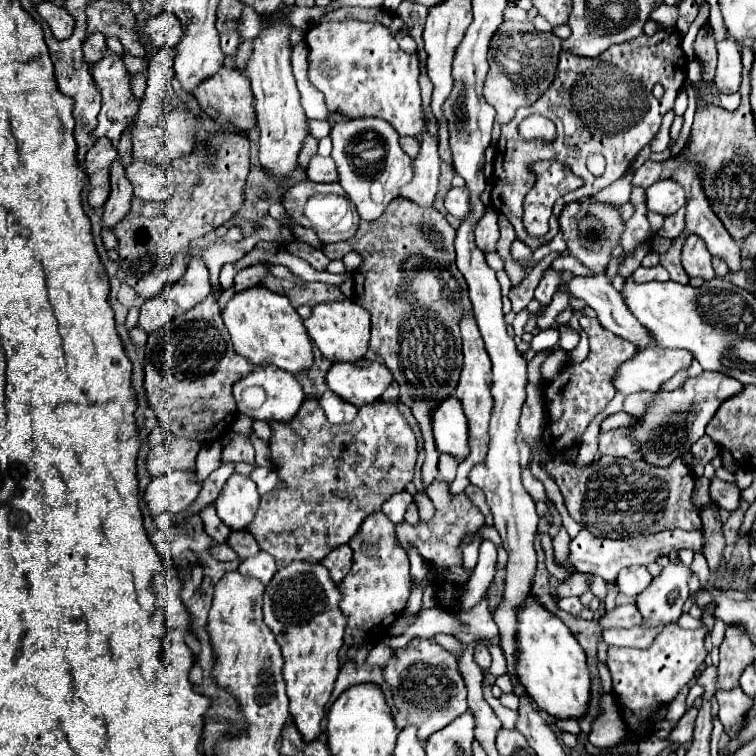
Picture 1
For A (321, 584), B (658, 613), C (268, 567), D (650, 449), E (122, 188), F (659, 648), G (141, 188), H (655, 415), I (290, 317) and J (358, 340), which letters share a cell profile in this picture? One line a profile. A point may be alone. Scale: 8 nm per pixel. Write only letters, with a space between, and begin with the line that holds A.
A
B
C
D H
E
F
G
I
J

